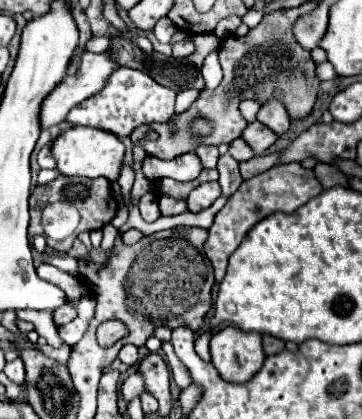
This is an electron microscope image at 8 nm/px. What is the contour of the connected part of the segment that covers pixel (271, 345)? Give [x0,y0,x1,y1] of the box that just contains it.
[263,334,285,356]

